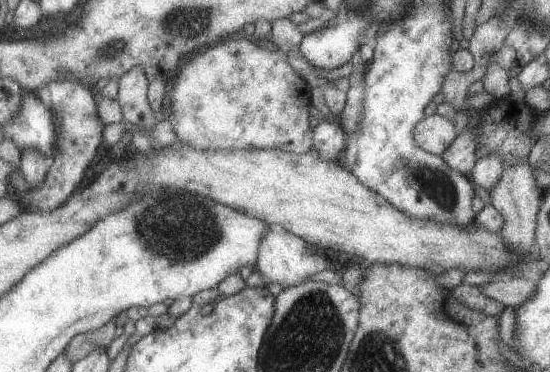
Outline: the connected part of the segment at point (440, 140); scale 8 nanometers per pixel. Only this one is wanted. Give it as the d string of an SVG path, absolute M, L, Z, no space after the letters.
M441 115L424 117L413 127L415 145L426 153L441 156L457 136L455 125Z

